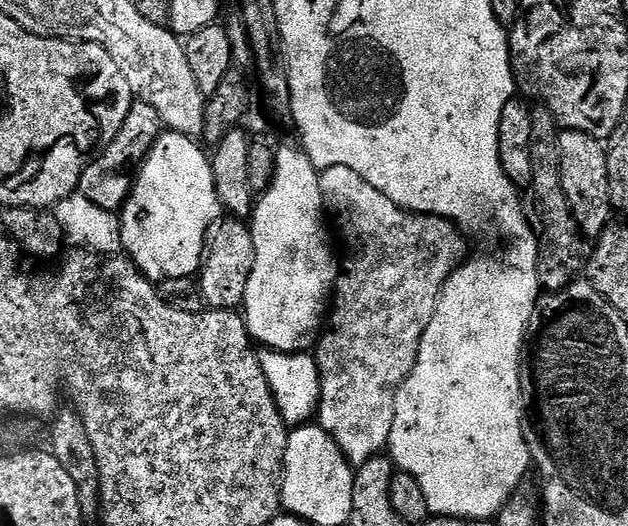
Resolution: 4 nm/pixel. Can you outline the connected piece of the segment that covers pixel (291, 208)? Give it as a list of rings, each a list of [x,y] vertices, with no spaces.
[[[293,145],[276,150],[273,173],[264,186],[265,194],[256,198],[251,210],[253,270],[245,288],[243,316],[250,338],[258,346],[265,345],[261,347],[274,353],[303,353],[316,346],[327,317],[327,302],[333,296],[339,272],[338,254],[333,254],[328,245],[329,237],[325,234],[327,221],[323,216],[325,204],[321,198],[320,172],[304,149]]]

